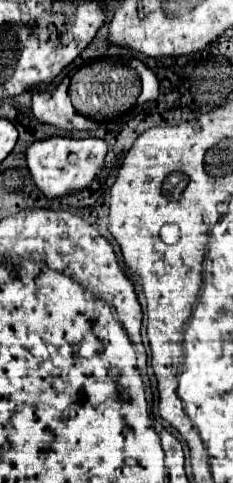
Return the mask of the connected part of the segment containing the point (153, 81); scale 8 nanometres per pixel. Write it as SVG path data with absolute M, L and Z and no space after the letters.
M138 61L138 71L136 71L138 79L140 79L140 95L146 99L144 101L152 101L158 97L158 79L154 77L152 71L148 71L140 61Z

